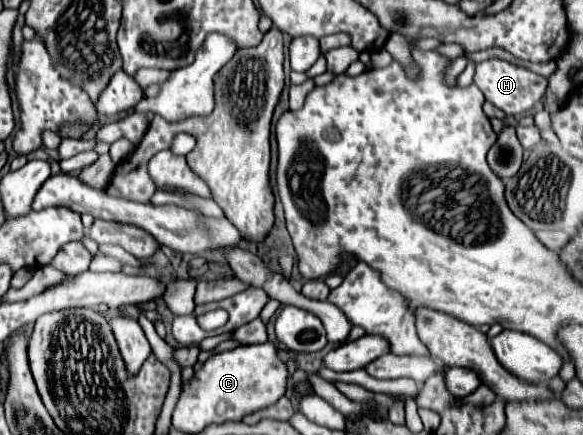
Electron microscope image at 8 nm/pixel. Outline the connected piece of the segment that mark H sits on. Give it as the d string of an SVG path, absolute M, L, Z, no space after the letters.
M489 58L489 60L479 62L475 68L473 82L483 92L487 102L491 102L493 106L497 106L499 110L503 110L509 116L529 112L543 98L545 88L547 88L547 80L543 76L539 76L539 74L535 74L523 66L501 60L501 58Z

